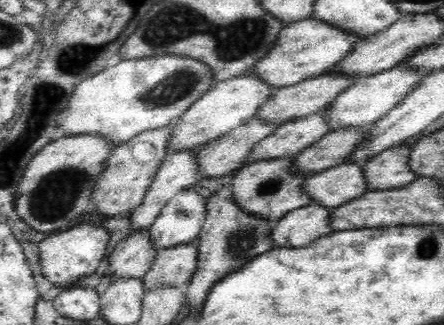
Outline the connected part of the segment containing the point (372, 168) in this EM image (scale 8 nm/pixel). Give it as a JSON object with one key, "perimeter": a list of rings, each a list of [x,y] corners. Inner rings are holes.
{"perimeter":[[[395,145],[394,148],[362,163],[365,187],[368,191],[393,191],[413,183],[417,176],[408,167],[411,149],[409,145]]]}

